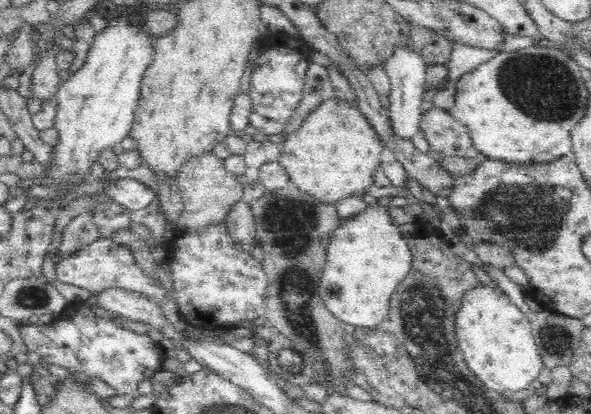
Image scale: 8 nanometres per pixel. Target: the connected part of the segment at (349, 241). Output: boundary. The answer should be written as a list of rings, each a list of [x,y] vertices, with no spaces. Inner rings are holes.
[[[376,203],[357,215],[342,219],[331,235],[318,293],[329,313],[344,324],[373,327],[383,323],[381,319],[387,313],[396,285],[410,270],[409,246],[386,208]]]

